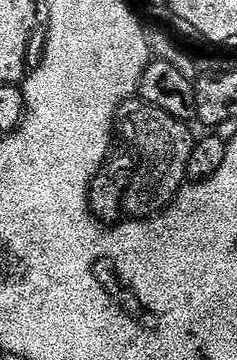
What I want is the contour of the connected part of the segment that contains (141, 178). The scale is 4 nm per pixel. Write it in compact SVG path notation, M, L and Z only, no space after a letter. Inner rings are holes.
M141 99L123 101L118 106L116 114L117 136L119 133L127 141L127 143L125 142L127 146L135 145L135 147L130 147L136 150L137 156L140 158L134 171L132 183L127 187L126 194L122 196L122 213L127 218L145 219L147 217L157 217L182 192L188 181L186 168L188 167L188 155L192 144L190 128L191 126L187 122L176 119L172 115L168 115L168 111L160 111L160 107L152 107L148 103L141 101Z

